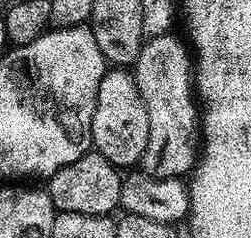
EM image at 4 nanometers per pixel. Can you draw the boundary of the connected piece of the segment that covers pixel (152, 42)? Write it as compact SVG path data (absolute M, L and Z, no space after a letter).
M166 33L163 35L154 35L146 38L145 42L141 45L141 52L135 64L135 78L137 81L137 88L143 97L143 105L147 105L147 125L149 132L147 133L147 149L143 149L143 157L139 164L140 170L148 175L151 179L180 179L188 176L190 172L196 168L199 162L199 141L197 145L197 119L199 123L199 103L195 98L195 59L191 54L190 48L185 48L185 43L181 39L176 39L173 33Z

